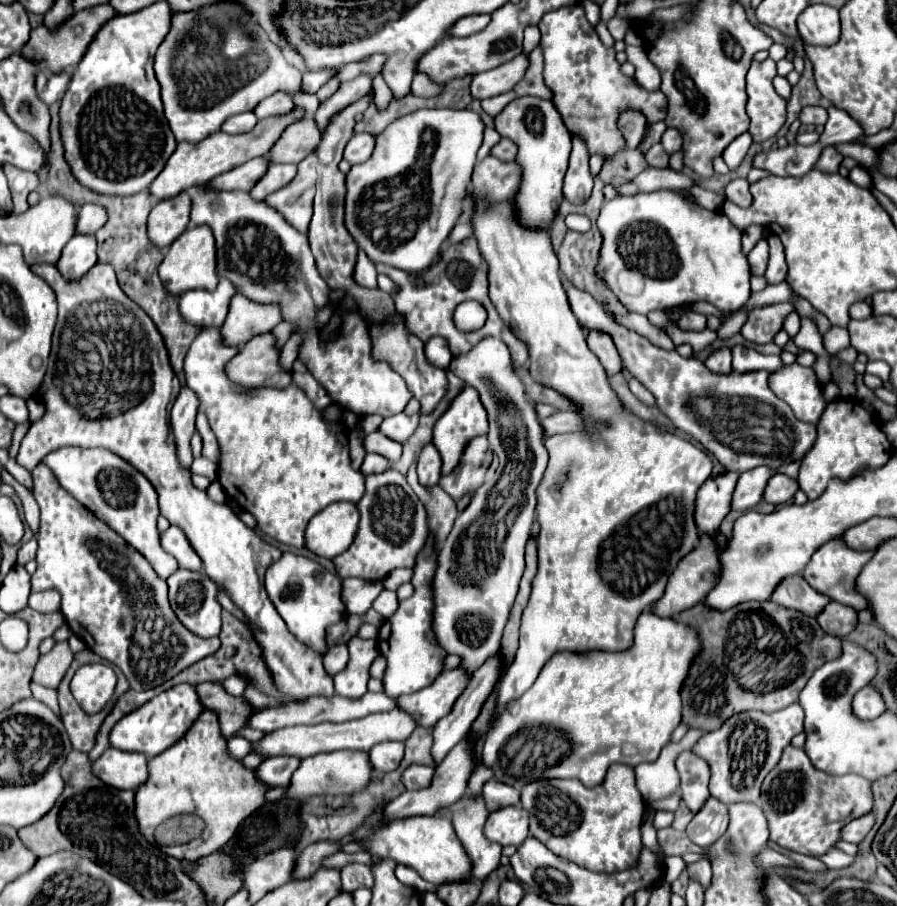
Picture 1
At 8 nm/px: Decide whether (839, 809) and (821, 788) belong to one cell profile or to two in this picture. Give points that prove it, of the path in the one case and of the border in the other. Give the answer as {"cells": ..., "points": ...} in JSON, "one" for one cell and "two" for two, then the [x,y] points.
{"cells":"one","points":[[832,796]]}

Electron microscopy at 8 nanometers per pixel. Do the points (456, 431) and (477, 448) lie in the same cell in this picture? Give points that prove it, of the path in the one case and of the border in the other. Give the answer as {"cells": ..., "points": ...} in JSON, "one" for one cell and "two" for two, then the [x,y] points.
{"cells":"two","points":[[447,475],[460,462],[465,444],[468,444],[468,441],[472,440],[473,436],[487,434]]}

